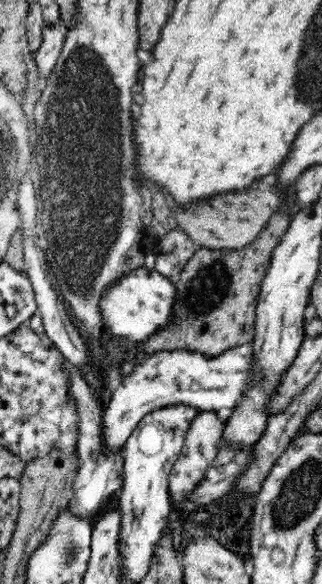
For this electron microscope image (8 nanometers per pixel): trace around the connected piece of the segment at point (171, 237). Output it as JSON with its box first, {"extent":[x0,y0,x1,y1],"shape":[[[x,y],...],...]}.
{"extent":[154,228,198,280],"shape":[[[176,228],[160,240],[161,252],[156,255],[154,269],[171,280],[176,279],[198,248],[185,231]]]}

